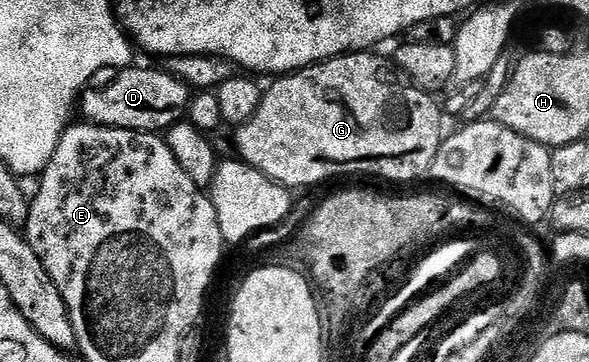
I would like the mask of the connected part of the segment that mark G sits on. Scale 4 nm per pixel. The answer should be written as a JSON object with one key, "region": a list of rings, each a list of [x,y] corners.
{"region":[[[361,51],[359,53],[345,53],[343,57],[332,57],[329,61],[322,61],[319,65],[311,65],[305,69],[299,69],[296,73],[280,75],[275,78],[272,86],[264,89],[264,98],[254,111],[254,115],[246,124],[239,126],[236,133],[236,149],[239,160],[245,165],[254,167],[260,173],[264,173],[279,185],[289,190],[304,189],[307,185],[320,185],[331,177],[340,177],[343,173],[369,173],[372,177],[381,177],[384,181],[412,181],[415,177],[427,174],[432,168],[434,159],[438,155],[441,145],[444,143],[446,130],[444,130],[445,114],[442,105],[435,101],[433,94],[427,89],[420,89],[408,78],[402,70],[396,67],[395,60],[379,57],[376,51]]]}

